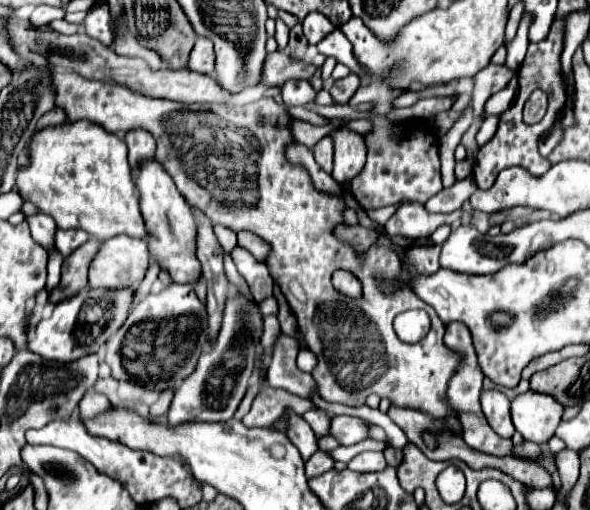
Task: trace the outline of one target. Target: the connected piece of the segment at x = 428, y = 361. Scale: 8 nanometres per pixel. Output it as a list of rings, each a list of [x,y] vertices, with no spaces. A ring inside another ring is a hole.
[[[63,70],[53,72],[53,88],[57,88],[55,106],[59,106],[67,114],[67,122],[77,122],[85,118],[101,124],[111,134],[115,134],[117,130],[127,132],[131,128],[149,130],[157,140],[155,158],[165,166],[177,190],[191,206],[197,206],[213,224],[223,224],[235,232],[249,230],[269,244],[271,252],[265,264],[269,268],[269,274],[273,276],[273,282],[279,284],[283,296],[287,298],[287,304],[295,312],[299,328],[305,334],[311,352],[317,356],[317,366],[311,370],[311,376],[317,382],[317,394],[323,400],[341,402],[347,406],[363,406],[365,398],[371,392],[379,394],[381,398],[387,396],[395,406],[421,410],[437,420],[453,414],[445,398],[445,388],[461,358],[443,344],[445,324],[439,320],[433,308],[429,308],[429,304],[425,304],[409,288],[397,290],[395,296],[383,296],[379,292],[373,274],[397,276],[401,270],[397,252],[393,252],[391,248],[371,246],[365,256],[359,256],[359,252],[349,242],[343,242],[335,236],[335,228],[347,224],[343,220],[345,204],[341,204],[341,200],[333,200],[333,196],[325,196],[325,192],[317,192],[317,188],[313,188],[313,180],[309,180],[309,172],[285,160],[285,144],[293,144],[295,138],[291,134],[293,116],[283,104],[277,104],[273,98],[261,98],[259,102],[245,106],[187,106],[173,100],[141,96],[139,92],[133,92],[121,84],[85,80],[79,74],[69,74]],[[335,270],[353,272],[357,280],[361,280],[363,294],[359,298],[341,296],[341,292],[337,292],[331,284],[331,276]],[[407,310],[425,310],[431,318],[429,334],[417,344],[401,342],[393,330],[395,316]]]

